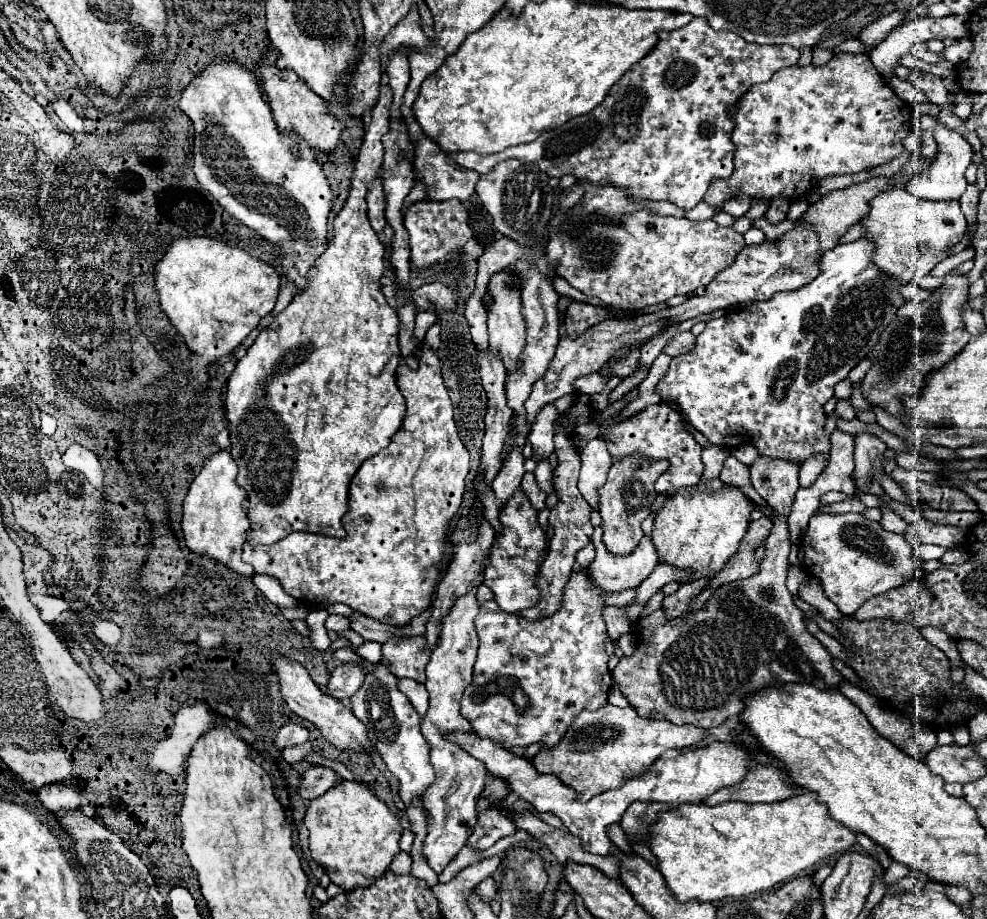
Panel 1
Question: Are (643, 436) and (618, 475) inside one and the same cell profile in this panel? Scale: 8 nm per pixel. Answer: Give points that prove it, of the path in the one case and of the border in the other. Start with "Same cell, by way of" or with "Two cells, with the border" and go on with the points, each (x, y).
Two cells, with the border (612, 459), (638, 455), (638, 457), (645, 460), (669, 461), (669, 467), (665, 470), (664, 474), (659, 476), (654, 485), (654, 489), (660, 495)

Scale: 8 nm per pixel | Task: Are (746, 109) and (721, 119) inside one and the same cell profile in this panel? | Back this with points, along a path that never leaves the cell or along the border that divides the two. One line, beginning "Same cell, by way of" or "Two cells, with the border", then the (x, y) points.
Two cells, with the border (734, 144), (732, 135), (735, 129), (735, 121), (733, 120), (732, 111), (739, 103), (739, 100), (753, 86), (758, 84)

